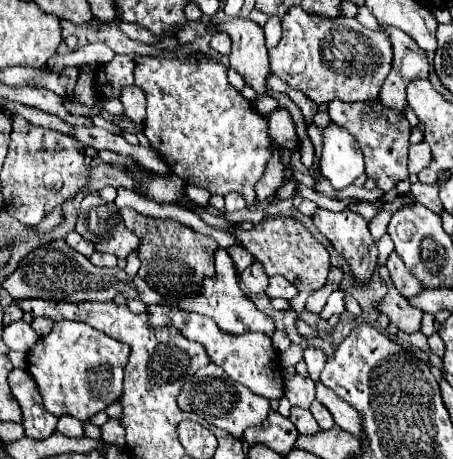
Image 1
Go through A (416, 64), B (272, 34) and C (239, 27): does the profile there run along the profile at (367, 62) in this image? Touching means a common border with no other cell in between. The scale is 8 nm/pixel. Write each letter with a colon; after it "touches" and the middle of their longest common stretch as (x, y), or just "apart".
A: touches (391, 62)
B: touches (281, 34)
C: touches (269, 62)

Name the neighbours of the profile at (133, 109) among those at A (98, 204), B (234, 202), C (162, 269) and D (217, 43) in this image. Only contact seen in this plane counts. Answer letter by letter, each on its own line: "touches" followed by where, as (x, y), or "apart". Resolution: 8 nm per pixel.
A: apart
B: apart
C: apart
D: apart

